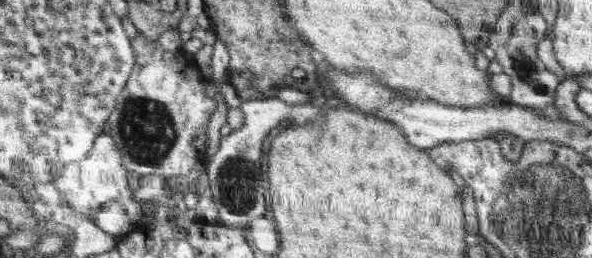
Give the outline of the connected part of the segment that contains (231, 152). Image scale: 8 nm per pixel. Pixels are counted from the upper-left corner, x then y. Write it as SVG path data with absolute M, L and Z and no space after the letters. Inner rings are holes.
M276 96L274 98L254 98L254 100L241 101L239 107L242 109L245 118L244 126L240 130L232 131L229 135L221 138L218 151L212 156L206 167L206 176L212 200L218 207L218 218L220 218L221 222L228 227L246 228L256 218L264 216L267 212L266 199L268 196L266 195L266 186L268 183L266 182L266 176L262 174L262 141L272 128L275 128L284 120L290 120L291 125L303 125L308 121L323 119L323 110L327 109L327 106L324 105L322 100L316 100L316 106L312 106L312 104L288 105Z

